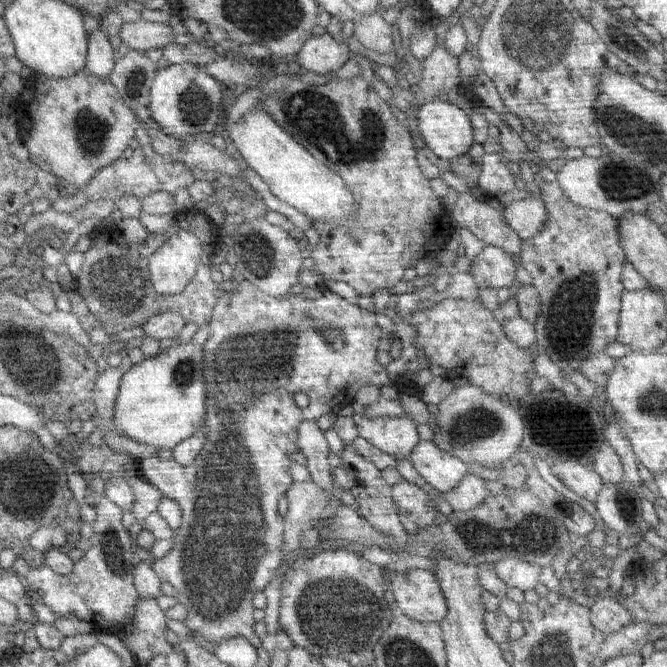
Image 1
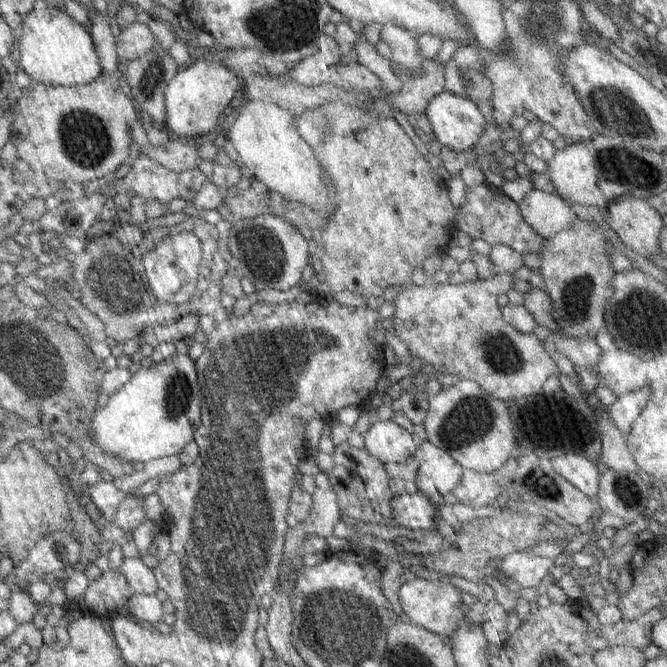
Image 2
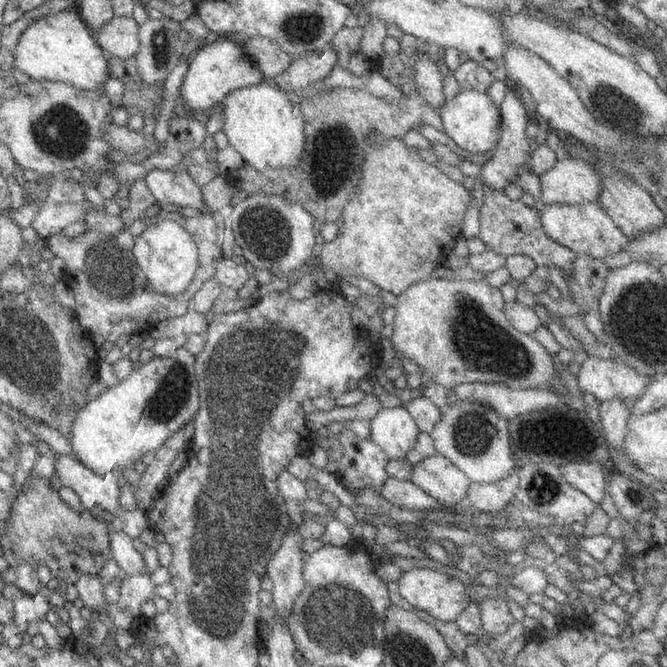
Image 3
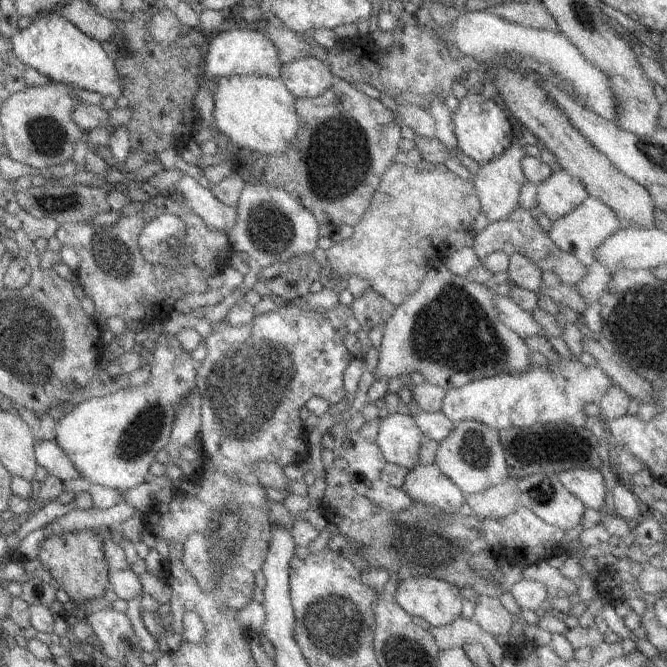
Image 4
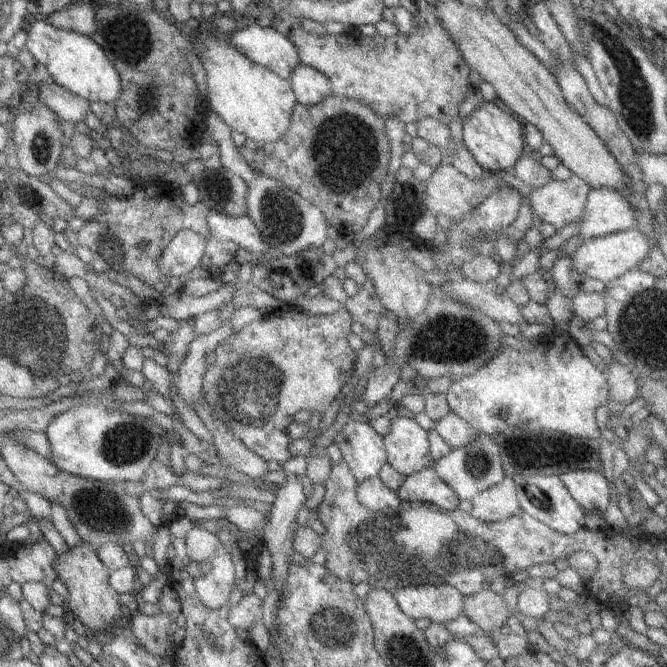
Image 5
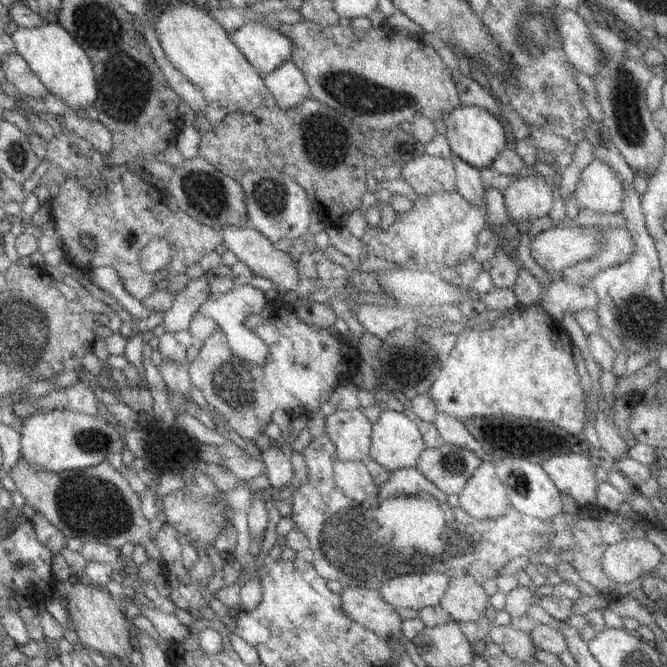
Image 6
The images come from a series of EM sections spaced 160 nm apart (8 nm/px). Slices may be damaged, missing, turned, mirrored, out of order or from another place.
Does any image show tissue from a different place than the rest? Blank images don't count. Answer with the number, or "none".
none

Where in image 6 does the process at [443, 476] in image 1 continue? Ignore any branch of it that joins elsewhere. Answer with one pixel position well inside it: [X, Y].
[409, 481]

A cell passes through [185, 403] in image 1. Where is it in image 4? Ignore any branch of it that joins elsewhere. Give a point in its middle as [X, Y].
[113, 439]

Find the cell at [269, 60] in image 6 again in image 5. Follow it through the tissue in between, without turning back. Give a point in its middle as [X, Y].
[264, 46]

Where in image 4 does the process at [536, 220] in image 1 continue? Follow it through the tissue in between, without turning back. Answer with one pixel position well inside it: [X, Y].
[579, 232]

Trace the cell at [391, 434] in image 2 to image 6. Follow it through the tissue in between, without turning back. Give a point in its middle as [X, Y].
[395, 442]

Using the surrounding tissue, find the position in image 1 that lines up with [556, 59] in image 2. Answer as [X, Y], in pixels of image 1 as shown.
[558, 67]

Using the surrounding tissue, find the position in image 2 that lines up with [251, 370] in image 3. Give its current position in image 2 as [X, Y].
[251, 382]

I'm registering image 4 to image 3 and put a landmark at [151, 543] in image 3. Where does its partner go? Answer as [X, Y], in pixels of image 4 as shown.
[149, 547]

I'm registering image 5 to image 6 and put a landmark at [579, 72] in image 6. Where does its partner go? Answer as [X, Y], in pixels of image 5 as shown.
[604, 85]

